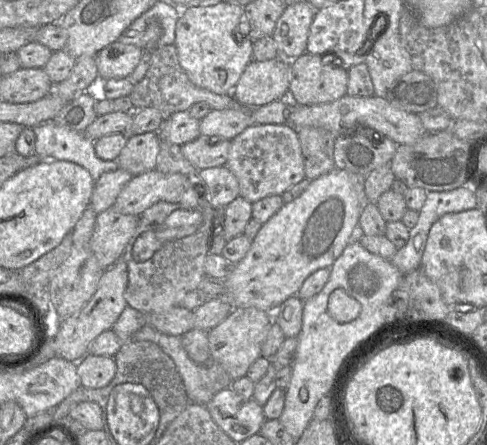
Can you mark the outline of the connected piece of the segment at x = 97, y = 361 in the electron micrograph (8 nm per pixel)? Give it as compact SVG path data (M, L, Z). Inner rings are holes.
M87 353L74 363L77 365L80 384L86 388L103 388L111 383L116 374L114 357L95 356Z

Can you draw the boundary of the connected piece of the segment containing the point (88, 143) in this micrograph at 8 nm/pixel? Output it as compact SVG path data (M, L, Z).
M42 123L32 128L35 134L34 153L46 160L64 160L89 171L96 182L103 173L118 169L116 161L100 159L94 148L95 140L84 133L57 125Z

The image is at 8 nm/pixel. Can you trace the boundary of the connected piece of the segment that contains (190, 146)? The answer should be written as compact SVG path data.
M201 134L195 140L181 145L183 156L198 170L224 166L229 149L230 140Z

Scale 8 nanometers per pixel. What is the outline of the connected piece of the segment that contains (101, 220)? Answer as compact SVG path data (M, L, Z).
M113 207L98 214L90 246L103 269L122 257L138 221L138 216L122 214Z

